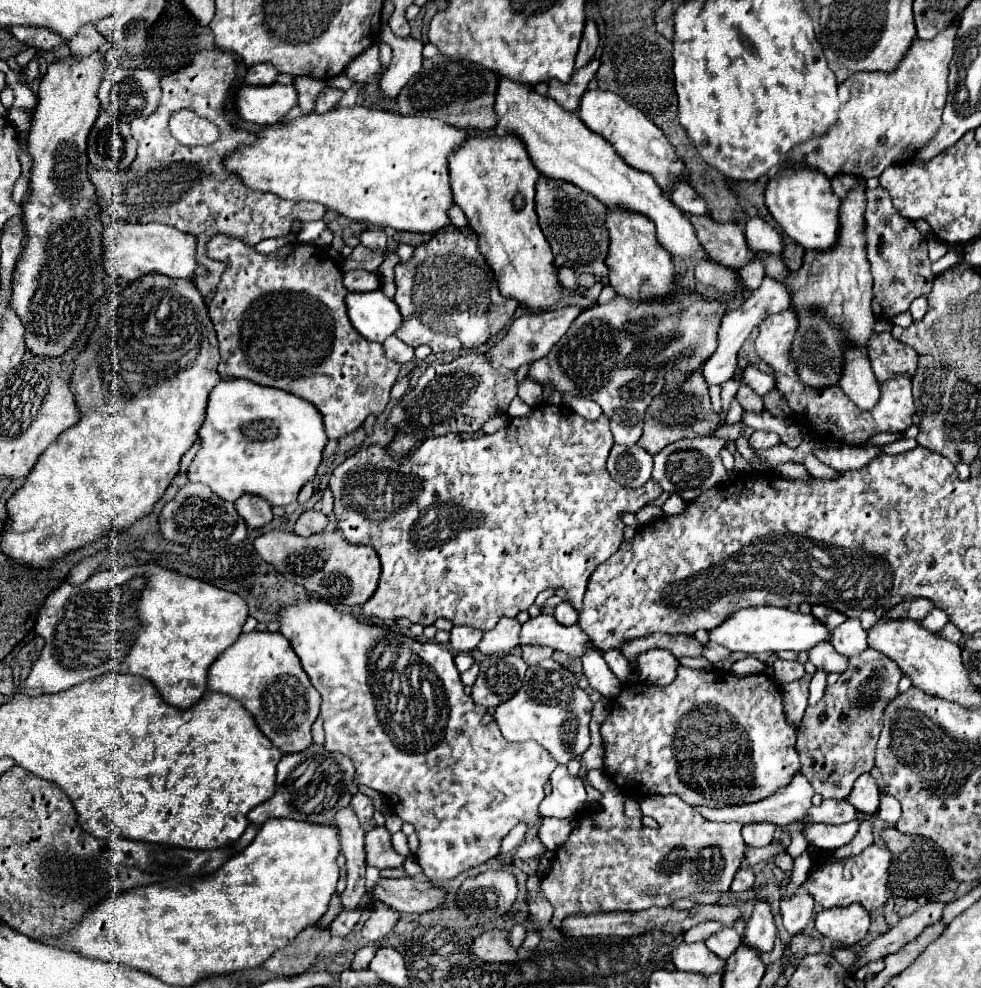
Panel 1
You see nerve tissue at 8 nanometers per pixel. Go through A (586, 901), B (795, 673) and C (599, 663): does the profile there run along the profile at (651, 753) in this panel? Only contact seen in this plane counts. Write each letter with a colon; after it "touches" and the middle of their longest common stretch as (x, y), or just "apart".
A: touches (674, 794)
B: touches (776, 681)
C: touches (619, 692)

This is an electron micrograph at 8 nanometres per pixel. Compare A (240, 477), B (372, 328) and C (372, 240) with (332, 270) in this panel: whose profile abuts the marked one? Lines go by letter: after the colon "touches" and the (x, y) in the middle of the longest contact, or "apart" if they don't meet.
A: touches (286, 392)
B: touches (354, 326)
C: apart

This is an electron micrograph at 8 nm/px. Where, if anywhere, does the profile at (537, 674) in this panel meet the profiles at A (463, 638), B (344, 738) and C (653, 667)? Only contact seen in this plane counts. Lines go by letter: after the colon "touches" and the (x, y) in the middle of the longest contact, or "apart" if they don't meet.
A: apart
B: touches (524, 741)
C: apart

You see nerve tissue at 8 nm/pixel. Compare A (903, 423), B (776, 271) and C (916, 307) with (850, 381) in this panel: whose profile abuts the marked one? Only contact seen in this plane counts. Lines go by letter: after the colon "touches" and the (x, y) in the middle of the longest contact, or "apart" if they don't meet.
A: touches (854, 402)
B: touches (842, 357)
C: apart

